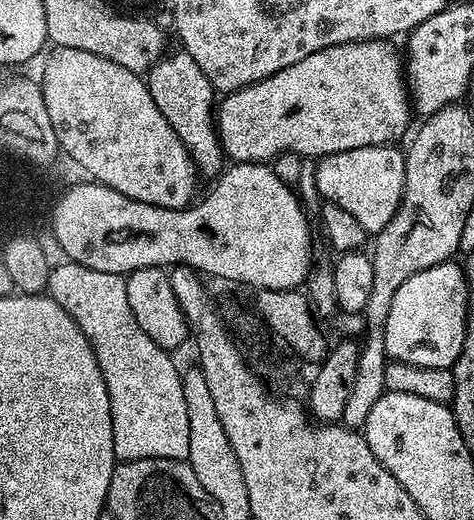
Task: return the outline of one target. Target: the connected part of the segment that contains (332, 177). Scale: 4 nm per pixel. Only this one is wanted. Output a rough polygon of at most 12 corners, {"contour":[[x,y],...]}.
{"contour":[[397,146],[321,156],[312,183],[368,233],[404,193]]}

